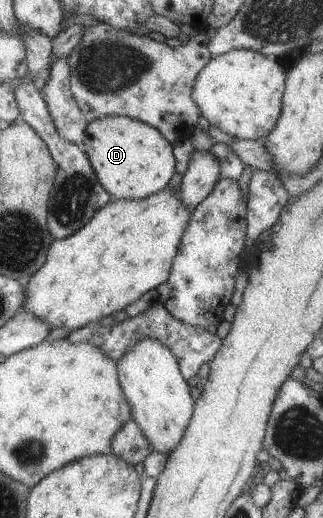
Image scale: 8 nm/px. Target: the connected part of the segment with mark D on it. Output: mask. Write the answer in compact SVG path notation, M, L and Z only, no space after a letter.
M106 116L92 120L84 128L82 152L90 162L98 183L112 199L139 200L165 188L175 172L175 161L170 144L148 124L127 117Z

